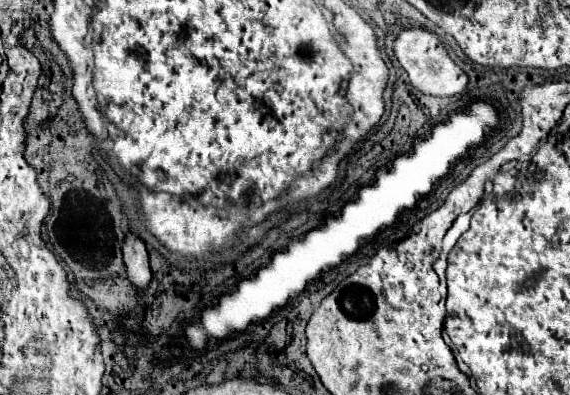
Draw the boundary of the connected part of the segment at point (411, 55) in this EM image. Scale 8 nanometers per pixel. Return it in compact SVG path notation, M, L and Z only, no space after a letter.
M411 28L403 30L395 40L395 56L399 64L409 74L411 84L421 90L423 94L433 96L455 96L463 92L469 86L469 76L449 58L445 46L439 42L439 38L423 28Z

